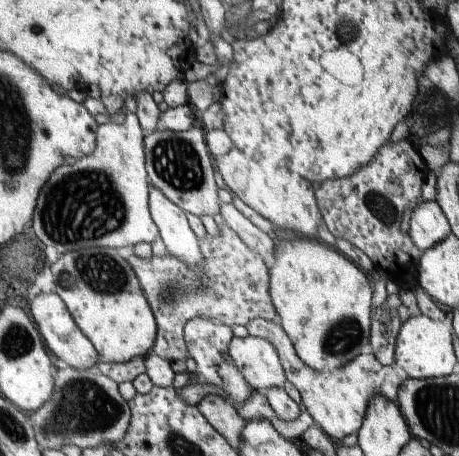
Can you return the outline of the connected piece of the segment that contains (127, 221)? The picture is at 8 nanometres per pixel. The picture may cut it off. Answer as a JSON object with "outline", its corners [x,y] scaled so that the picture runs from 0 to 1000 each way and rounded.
{"outline":[[[272,250],[272,270],[264,274],[240,268],[214,279],[203,338],[168,349],[159,362],[133,362],[87,423],[70,478],[72,507],[129,555],[176,542],[329,535],[349,515],[325,456],[329,412],[316,371],[312,292],[296,252]]]}

